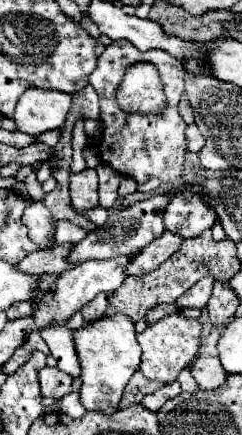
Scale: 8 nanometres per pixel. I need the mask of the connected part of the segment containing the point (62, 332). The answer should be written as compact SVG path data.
M67 320L59 324L49 324L47 328L41 330L41 338L47 342L51 356L57 360L57 368L73 378L79 378L81 364L79 364L73 336L75 336L75 330L69 328Z

